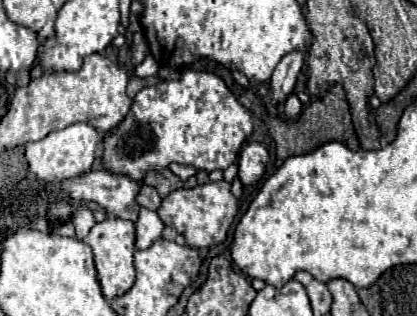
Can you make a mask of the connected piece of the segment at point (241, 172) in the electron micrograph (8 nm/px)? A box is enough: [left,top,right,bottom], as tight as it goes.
[238,143,268,185]

